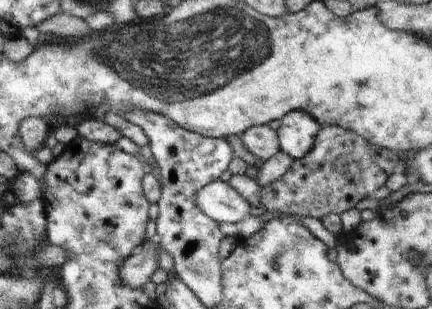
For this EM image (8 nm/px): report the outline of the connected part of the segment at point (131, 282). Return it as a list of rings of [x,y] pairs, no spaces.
[[[152,239],[143,247],[136,247],[134,254],[120,268],[122,280],[132,289],[142,289],[142,286],[150,280],[152,274],[159,268],[159,246],[160,244]]]

